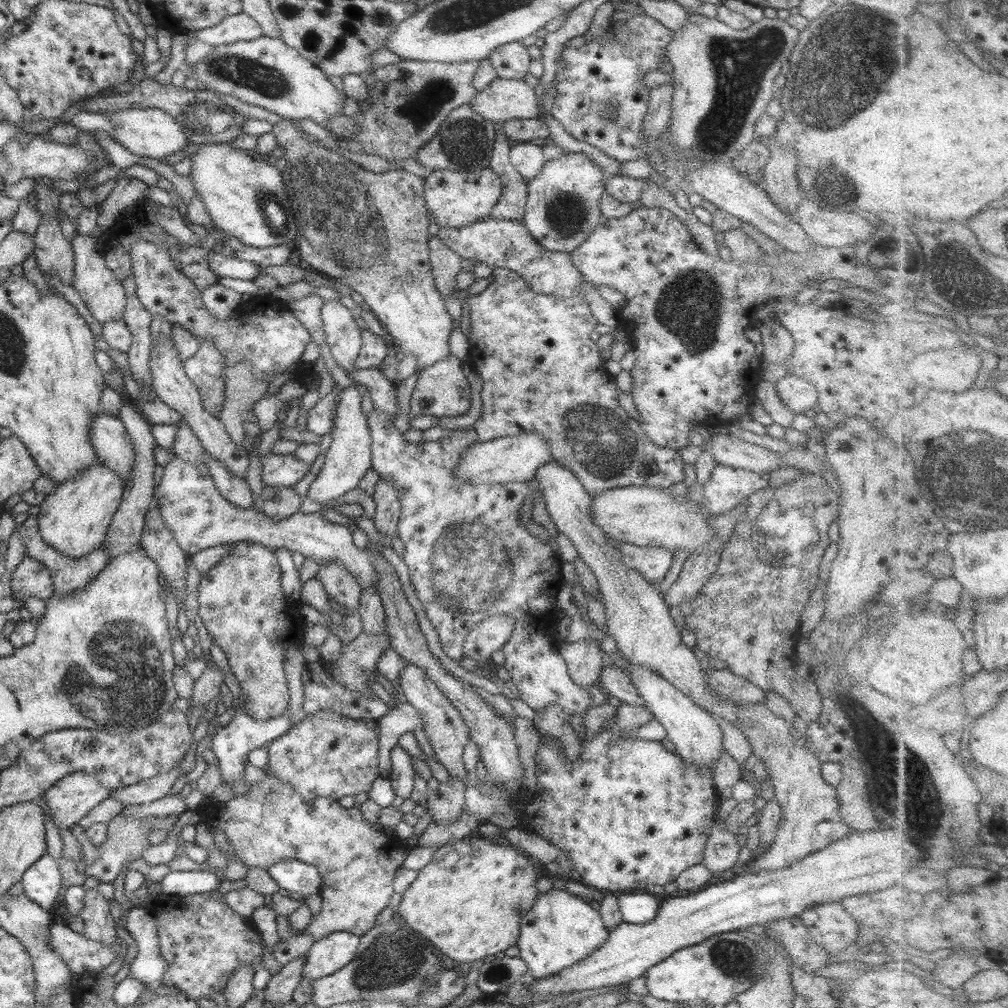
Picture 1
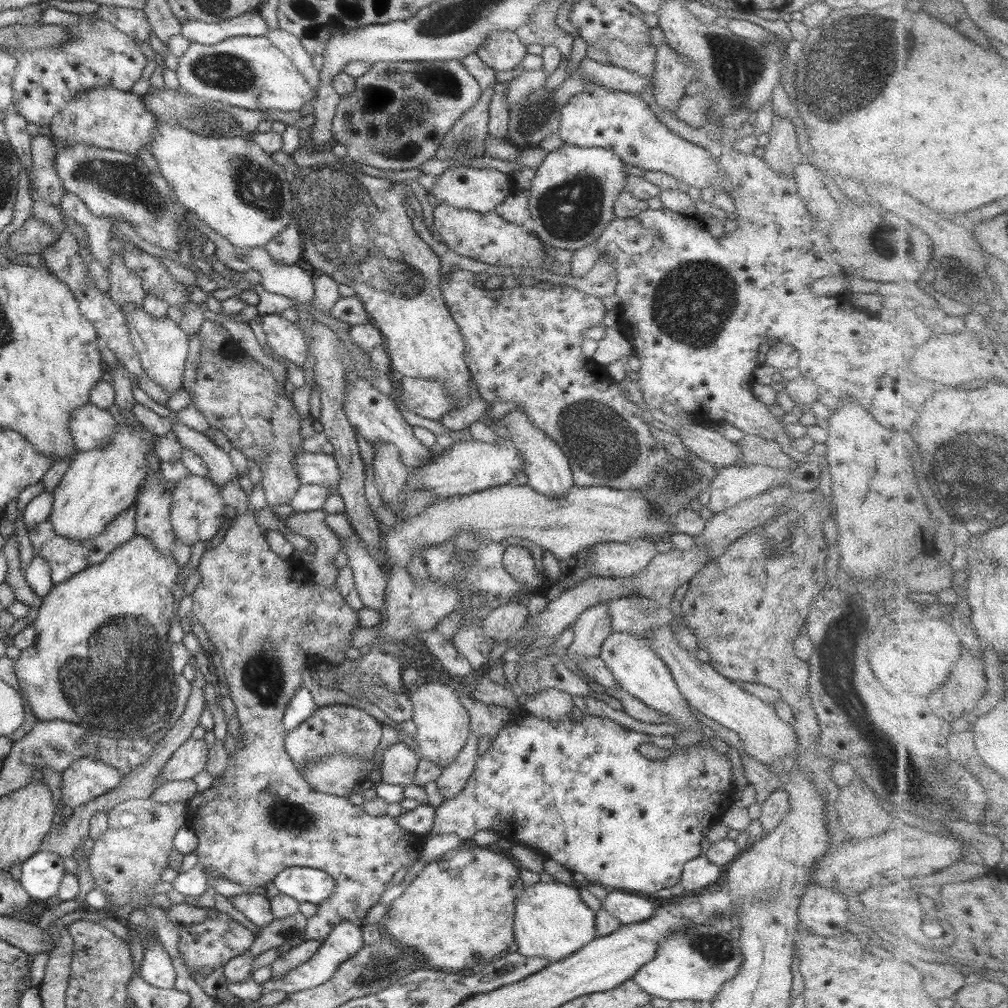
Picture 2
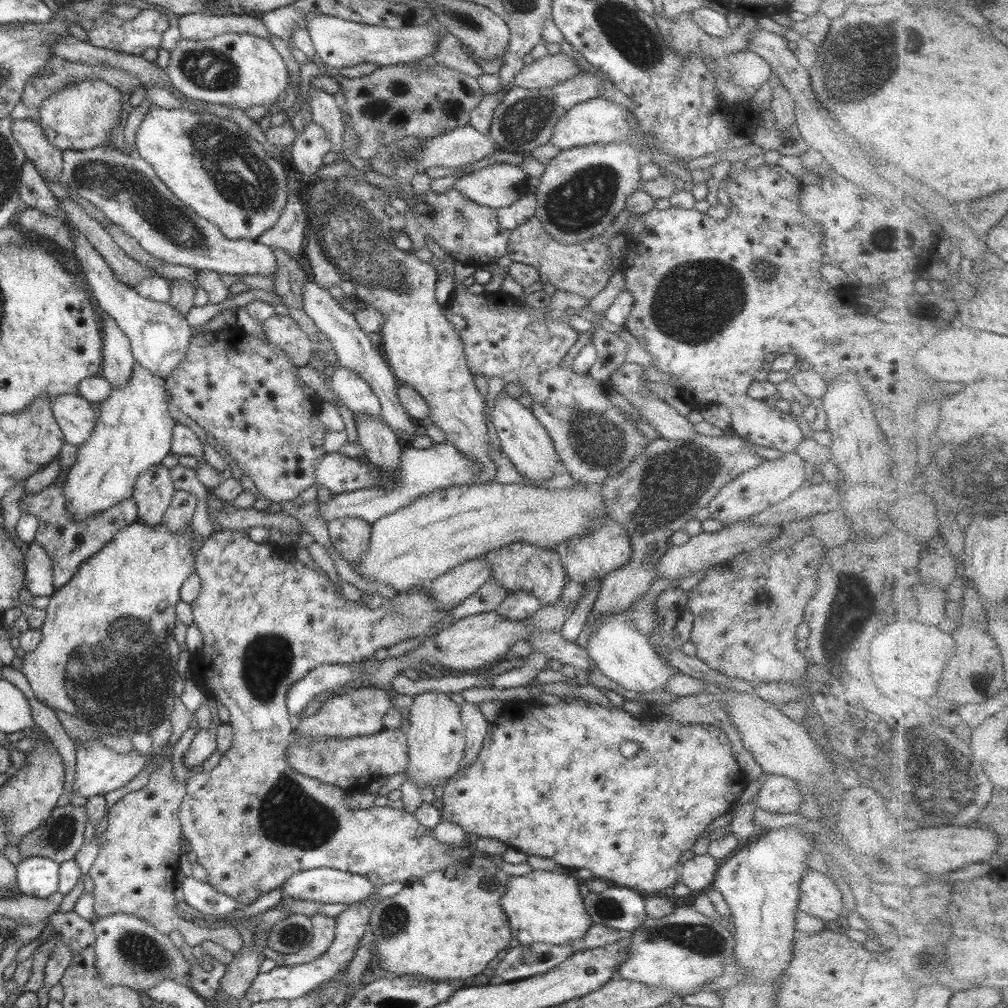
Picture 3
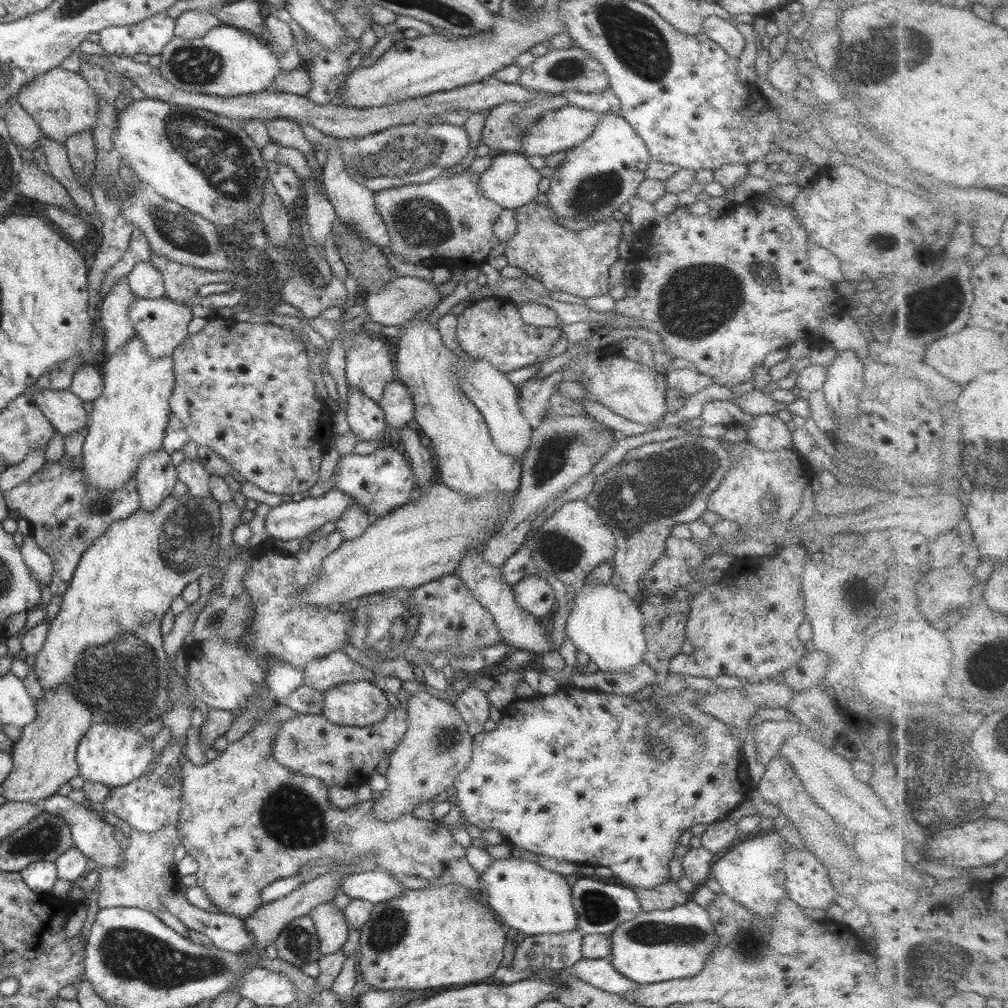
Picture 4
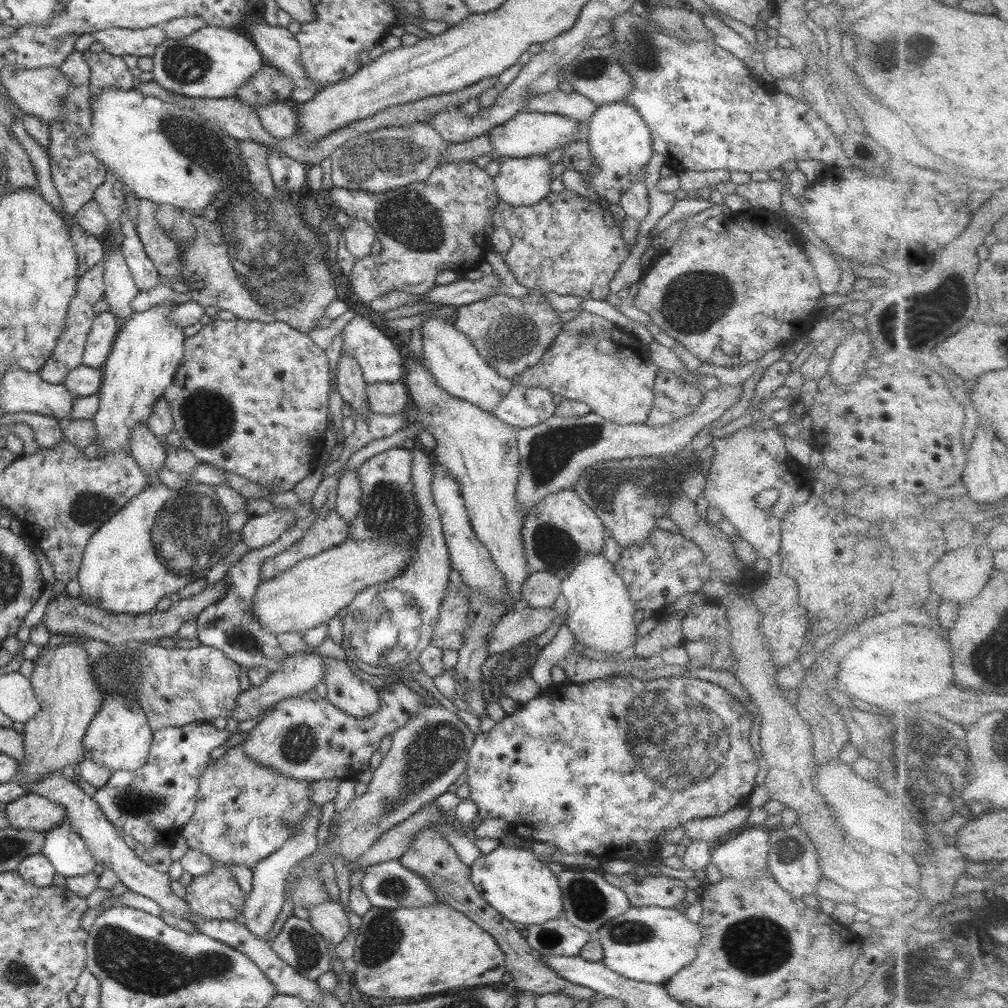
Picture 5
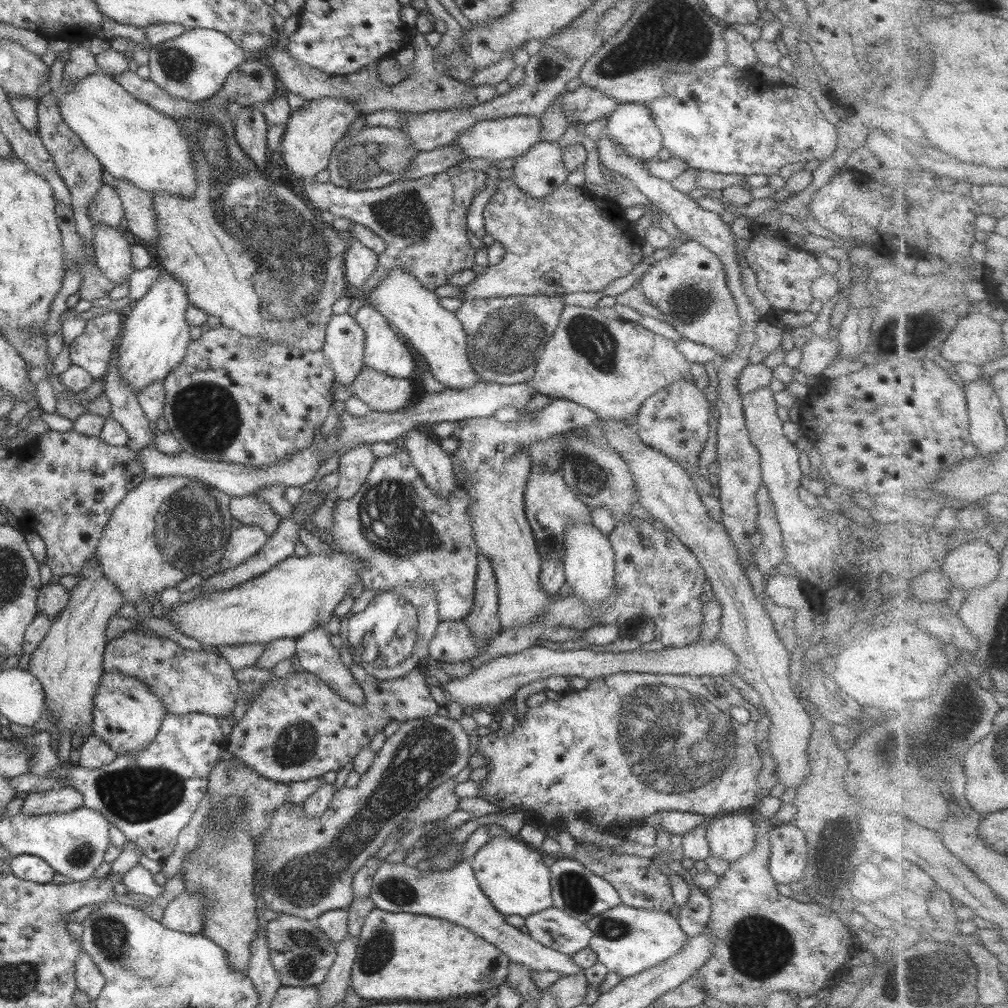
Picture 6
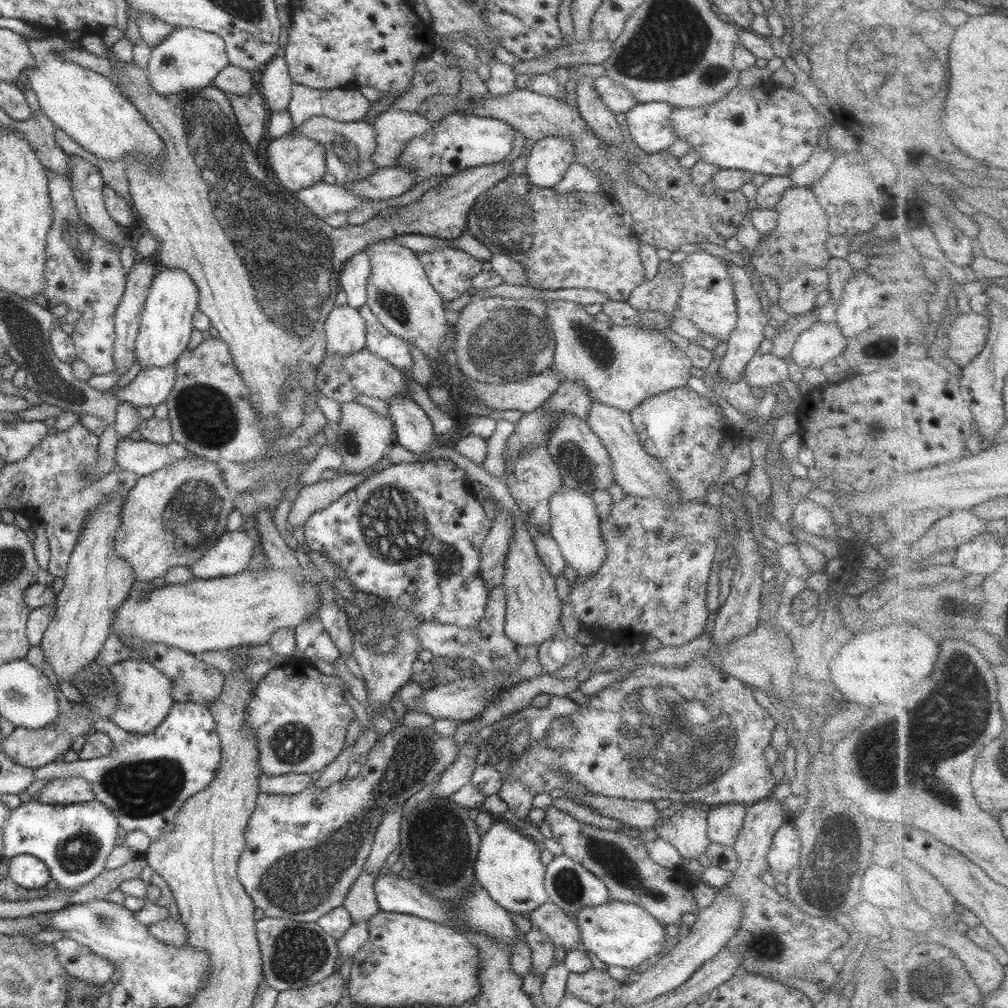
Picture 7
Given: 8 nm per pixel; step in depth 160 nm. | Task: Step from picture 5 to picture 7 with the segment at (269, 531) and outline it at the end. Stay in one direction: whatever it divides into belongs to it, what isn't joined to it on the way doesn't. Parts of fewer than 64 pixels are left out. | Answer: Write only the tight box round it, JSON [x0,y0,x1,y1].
[189,531,256,579]

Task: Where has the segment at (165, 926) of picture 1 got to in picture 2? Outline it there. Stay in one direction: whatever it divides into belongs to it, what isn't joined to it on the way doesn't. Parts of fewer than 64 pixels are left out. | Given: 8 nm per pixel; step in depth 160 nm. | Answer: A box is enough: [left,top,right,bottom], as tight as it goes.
[178,908,256,975]

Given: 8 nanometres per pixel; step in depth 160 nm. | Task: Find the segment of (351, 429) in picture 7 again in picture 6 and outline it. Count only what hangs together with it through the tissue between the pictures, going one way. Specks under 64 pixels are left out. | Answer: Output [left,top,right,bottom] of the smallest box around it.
[331,445,376,501]

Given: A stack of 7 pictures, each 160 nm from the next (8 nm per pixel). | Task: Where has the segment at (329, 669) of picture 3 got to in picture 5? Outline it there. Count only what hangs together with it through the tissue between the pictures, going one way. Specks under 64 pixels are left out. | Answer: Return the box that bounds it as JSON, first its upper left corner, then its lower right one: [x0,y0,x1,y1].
[196,511,316,673]

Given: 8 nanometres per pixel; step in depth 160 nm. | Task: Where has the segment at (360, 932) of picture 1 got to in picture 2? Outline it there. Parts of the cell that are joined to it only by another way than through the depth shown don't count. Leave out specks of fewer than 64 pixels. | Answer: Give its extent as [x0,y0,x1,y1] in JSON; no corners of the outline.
[186,478,425,941]

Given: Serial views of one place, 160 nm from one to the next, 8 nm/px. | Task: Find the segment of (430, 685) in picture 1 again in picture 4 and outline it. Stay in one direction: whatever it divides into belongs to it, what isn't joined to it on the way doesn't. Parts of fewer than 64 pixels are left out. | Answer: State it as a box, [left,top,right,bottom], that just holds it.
[371,692,473,822]

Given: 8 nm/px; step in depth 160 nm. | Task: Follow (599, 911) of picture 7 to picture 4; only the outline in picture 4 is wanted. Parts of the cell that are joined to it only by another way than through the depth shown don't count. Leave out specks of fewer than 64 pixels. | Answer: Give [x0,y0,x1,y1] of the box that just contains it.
[610,901,718,985]

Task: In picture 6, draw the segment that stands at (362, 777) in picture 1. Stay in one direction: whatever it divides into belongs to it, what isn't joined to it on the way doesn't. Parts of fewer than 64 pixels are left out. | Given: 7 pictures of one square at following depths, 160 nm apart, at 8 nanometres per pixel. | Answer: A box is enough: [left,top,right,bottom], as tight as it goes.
[296,628,364,704]

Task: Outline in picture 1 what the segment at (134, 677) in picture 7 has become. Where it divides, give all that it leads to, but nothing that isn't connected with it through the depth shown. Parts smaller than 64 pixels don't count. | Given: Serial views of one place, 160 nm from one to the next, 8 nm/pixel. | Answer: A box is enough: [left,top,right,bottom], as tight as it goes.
[43,772,114,830]

